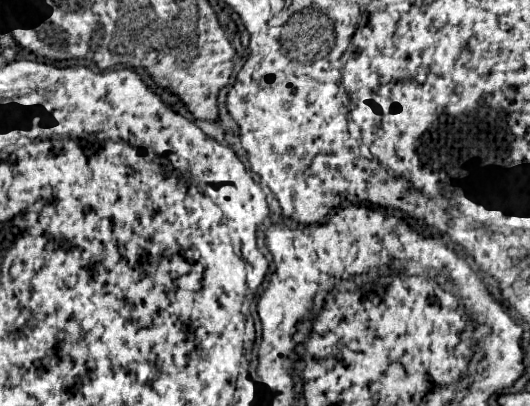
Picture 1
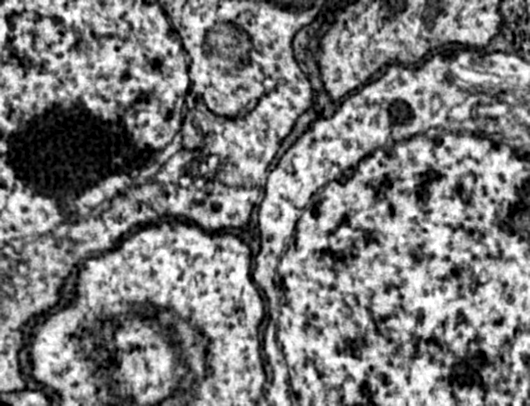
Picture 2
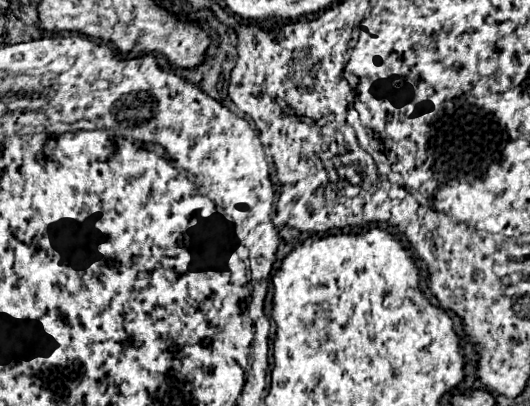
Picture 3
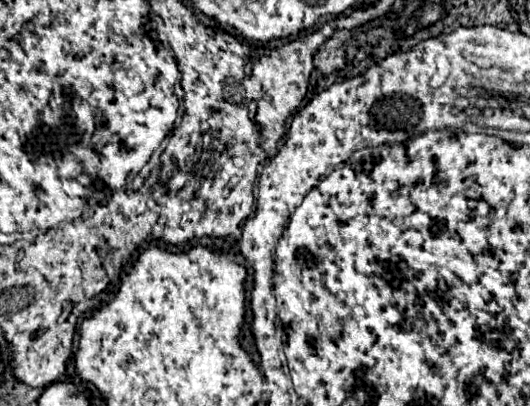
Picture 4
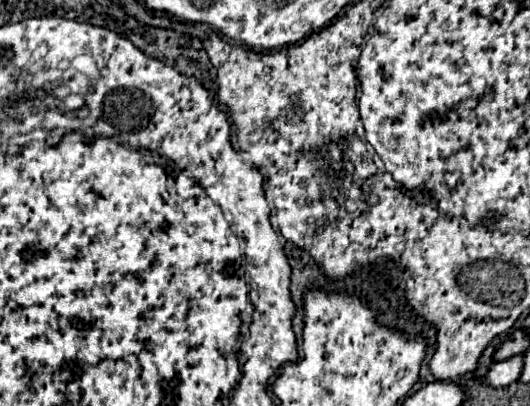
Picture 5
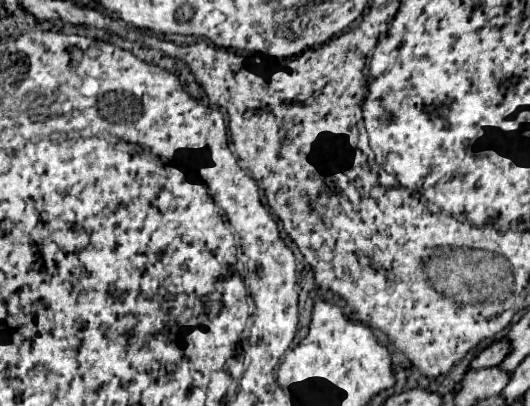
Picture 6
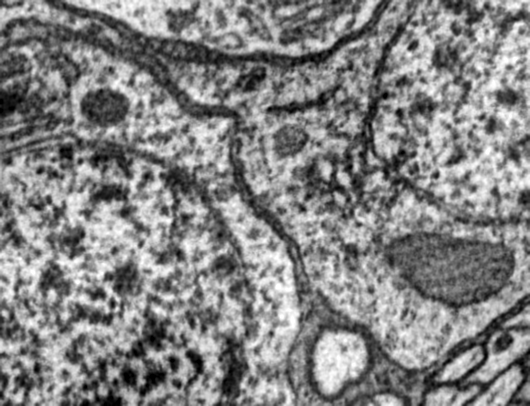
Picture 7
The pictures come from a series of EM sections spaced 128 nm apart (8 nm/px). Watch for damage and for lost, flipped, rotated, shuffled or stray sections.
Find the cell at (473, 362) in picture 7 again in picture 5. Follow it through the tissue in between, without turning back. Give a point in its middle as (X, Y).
(517, 343)

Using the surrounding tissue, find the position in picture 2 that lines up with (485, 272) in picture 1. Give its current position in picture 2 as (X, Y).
(47, 276)

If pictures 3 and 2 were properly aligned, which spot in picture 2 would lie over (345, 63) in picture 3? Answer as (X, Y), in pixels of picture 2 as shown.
(183, 57)

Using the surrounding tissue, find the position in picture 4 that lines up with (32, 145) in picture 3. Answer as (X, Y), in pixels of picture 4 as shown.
(493, 148)

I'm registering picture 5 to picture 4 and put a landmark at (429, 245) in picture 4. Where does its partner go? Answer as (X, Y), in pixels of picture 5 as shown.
(92, 250)

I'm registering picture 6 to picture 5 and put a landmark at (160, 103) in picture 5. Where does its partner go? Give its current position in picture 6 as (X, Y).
(160, 103)

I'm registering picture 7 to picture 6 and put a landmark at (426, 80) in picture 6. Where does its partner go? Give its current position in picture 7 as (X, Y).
(427, 81)

